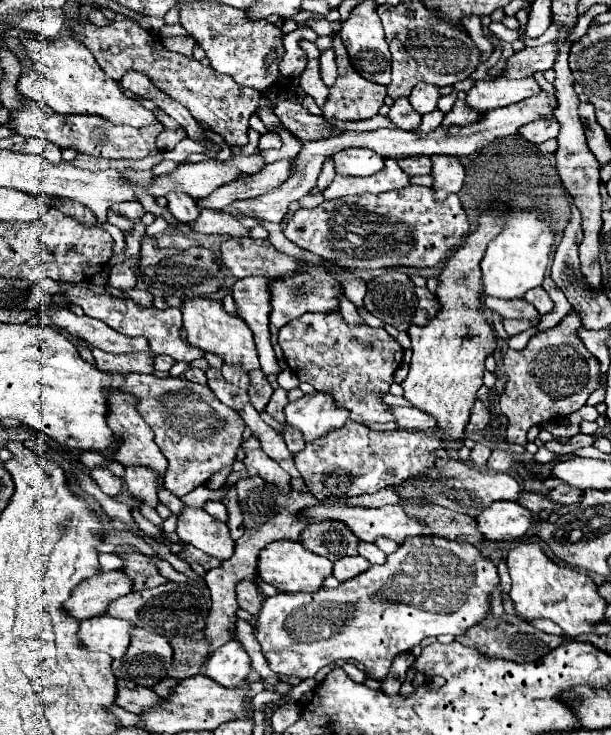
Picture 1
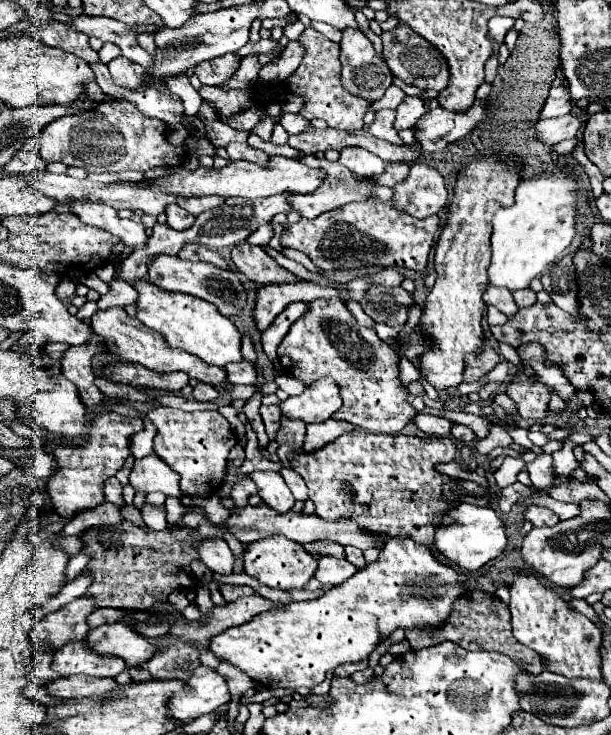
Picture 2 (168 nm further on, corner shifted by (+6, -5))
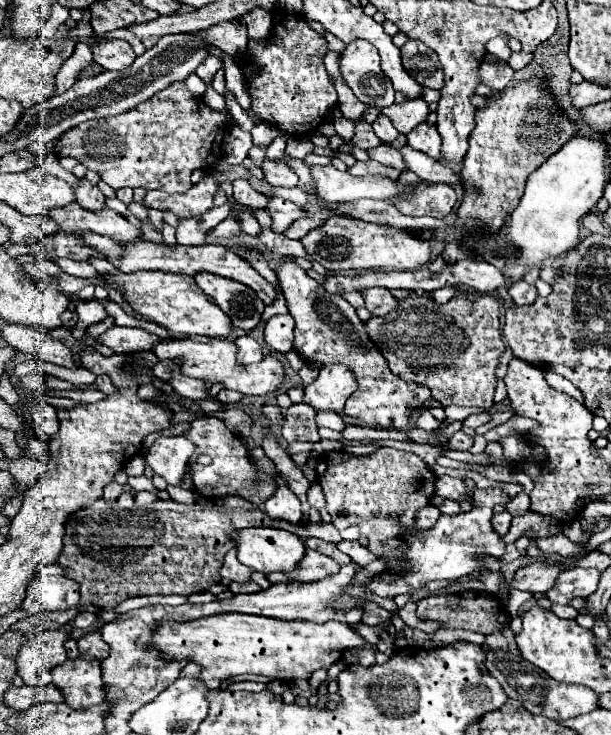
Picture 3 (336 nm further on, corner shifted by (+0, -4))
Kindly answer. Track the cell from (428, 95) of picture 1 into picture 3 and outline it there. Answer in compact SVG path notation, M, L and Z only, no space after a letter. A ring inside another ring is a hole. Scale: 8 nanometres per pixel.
M424 99L418 101L404 101L404 103L394 103L386 109L382 109L384 115L390 117L392 125L400 133L410 133L418 123L428 119L428 103Z

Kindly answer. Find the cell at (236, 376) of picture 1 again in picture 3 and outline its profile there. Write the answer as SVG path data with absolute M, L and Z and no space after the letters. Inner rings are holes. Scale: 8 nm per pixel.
M244 335L244 337L238 337L236 341L236 347L238 347L238 353L236 353L236 359L238 359L238 363L258 363L258 361L262 361L262 349L260 349L260 345L256 343L256 339L252 339L252 337L248 337L248 335Z

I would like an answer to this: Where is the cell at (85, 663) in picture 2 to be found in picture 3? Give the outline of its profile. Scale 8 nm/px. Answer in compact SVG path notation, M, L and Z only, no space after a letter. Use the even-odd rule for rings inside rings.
M66 659L62 665L58 665L58 669L52 669L52 683L62 689L66 703L72 705L74 709L86 709L106 699L106 685L102 681L102 669L98 661Z

